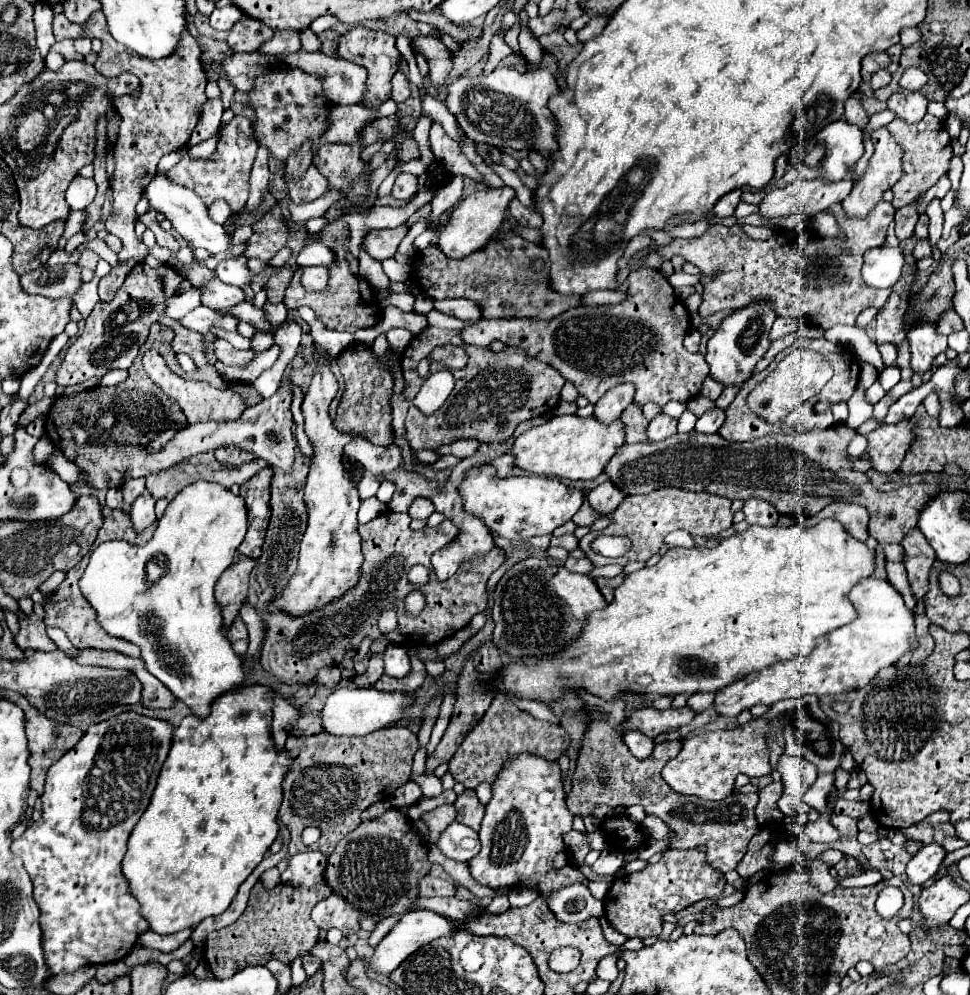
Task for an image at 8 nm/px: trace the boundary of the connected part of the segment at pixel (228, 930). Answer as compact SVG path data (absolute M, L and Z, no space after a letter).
M258 881L250 893L246 911L238 917L238 921L208 935L204 947L204 961L208 963L216 979L232 977L248 965L264 965L270 959L292 963L300 953L310 953L310 949L318 941L320 929L310 919L310 911L318 901L330 895L330 887L318 887L310 891L280 883L274 889L266 889Z

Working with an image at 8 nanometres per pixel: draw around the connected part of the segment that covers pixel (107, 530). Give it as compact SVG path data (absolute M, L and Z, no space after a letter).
M114 509L108 517L104 517L104 523L100 527L100 533L98 533L98 539L94 545L110 541L110 539L124 539L132 545L144 545L150 541L154 529L156 529L156 525L152 523L150 527L146 527L144 531L138 533L130 527L130 517L122 509Z

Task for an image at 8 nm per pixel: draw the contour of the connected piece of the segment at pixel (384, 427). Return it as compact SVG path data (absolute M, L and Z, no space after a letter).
M352 343L338 355L340 373L344 377L344 393L338 405L338 413L334 419L334 427L342 433L356 433L366 437L370 443L388 447L394 441L392 431L392 407L390 407L390 395L394 379L386 367L378 363L378 359L372 353L370 345L364 343Z

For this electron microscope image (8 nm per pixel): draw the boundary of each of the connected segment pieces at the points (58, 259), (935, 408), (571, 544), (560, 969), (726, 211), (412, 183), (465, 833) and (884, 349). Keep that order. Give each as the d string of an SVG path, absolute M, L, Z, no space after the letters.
M56 249L47 261L48 267L52 267L58 264L76 264L79 261L81 252L77 249L73 254L67 254L63 250Z
M934 392L930 393L923 401L923 406L932 419L938 419L941 410L941 404L938 395Z
M562 535L562 537L552 537L552 545L564 547L566 551L572 551L578 547L578 537L576 535Z
M560 947L552 951L549 958L550 968L557 973L568 973L574 971L580 963L580 953L574 947Z
M736 189L736 191L730 191L728 195L724 195L724 197L716 203L714 215L716 215L716 217L730 217L730 215L734 215L736 205L740 203L740 195L742 195L742 189Z
M398 175L394 189L392 189L392 197L396 197L398 201L410 201L418 191L418 179L414 175Z
M454 821L442 835L438 841L438 847L442 849L442 853L454 861L468 861L474 855L478 855L480 851L480 839L476 835L476 831L472 831L470 827Z
M884 343L878 347L884 364L887 366L897 366L897 348L894 347L891 343Z

